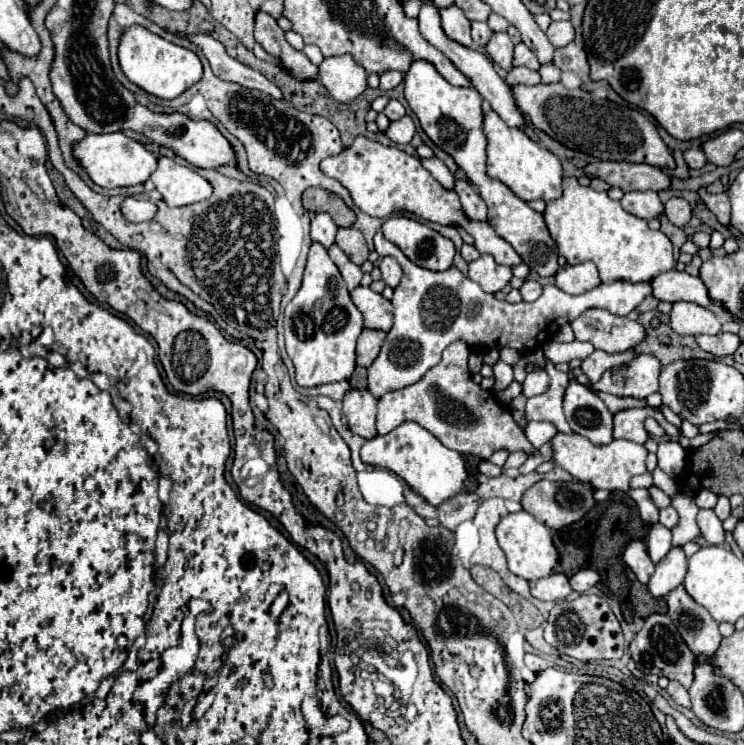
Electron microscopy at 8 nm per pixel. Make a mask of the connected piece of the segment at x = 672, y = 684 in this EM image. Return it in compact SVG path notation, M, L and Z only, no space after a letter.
M669 681L667 693L671 695L671 699L673 699L677 705L681 705L681 707L691 707L689 693L687 693L687 689L685 689L679 681Z

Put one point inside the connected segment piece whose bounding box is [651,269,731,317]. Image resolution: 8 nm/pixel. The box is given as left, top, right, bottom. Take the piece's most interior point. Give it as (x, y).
(671, 286)

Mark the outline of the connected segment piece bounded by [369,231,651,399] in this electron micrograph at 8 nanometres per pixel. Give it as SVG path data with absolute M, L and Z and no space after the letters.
M381 231L375 233L375 251L379 255L395 257L403 267L401 283L395 287L395 295L391 299L395 317L393 327L385 337L379 357L369 367L369 391L377 399L389 391L419 381L429 367L439 363L441 351L457 339L463 339L469 347L485 345L491 349L513 347L517 351L529 351L543 347L561 325L571 323L591 307L607 309L613 315L629 315L647 295L651 295L649 283L601 283L581 295L569 295L555 285L545 285L543 295L537 301L521 301L517 305L511 305L485 293L457 267L449 267L447 271L431 271L415 265L409 257L403 255L397 245L385 239Z

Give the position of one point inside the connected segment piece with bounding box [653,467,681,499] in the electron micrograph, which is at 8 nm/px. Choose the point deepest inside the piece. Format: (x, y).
(661, 480)

